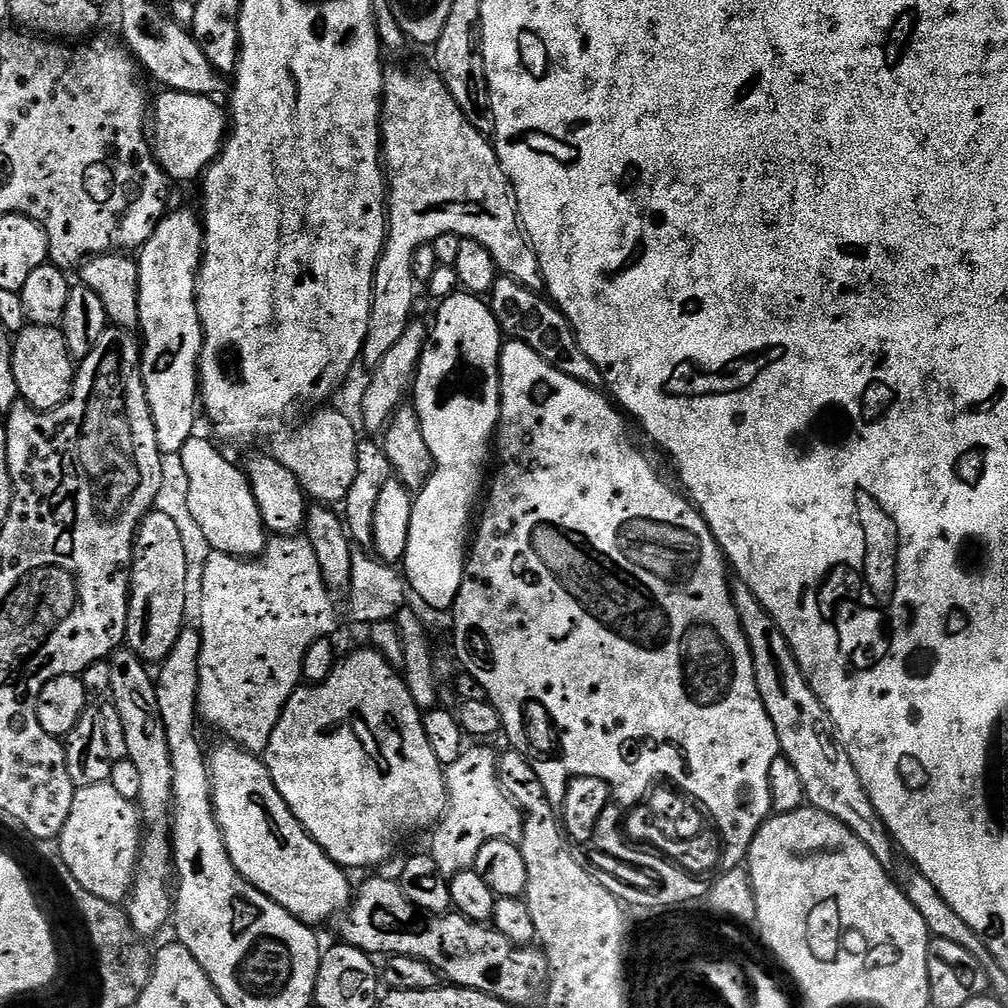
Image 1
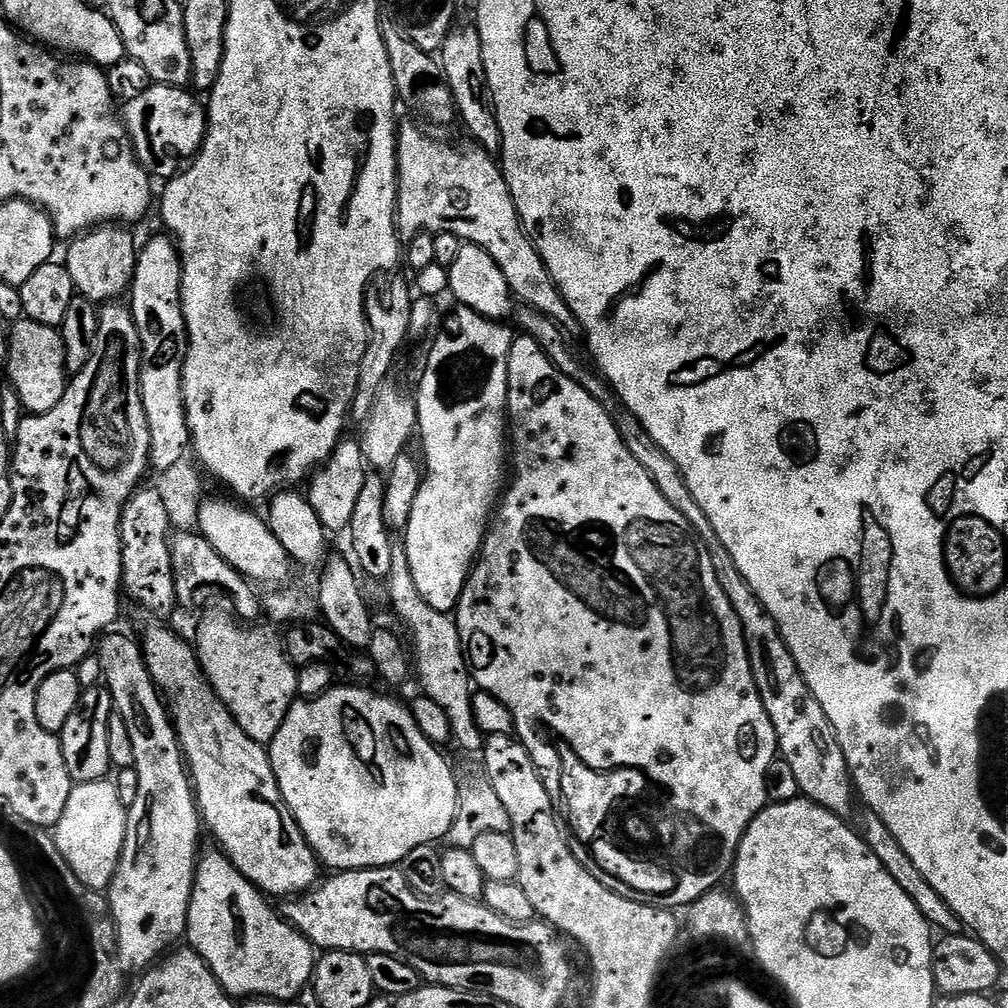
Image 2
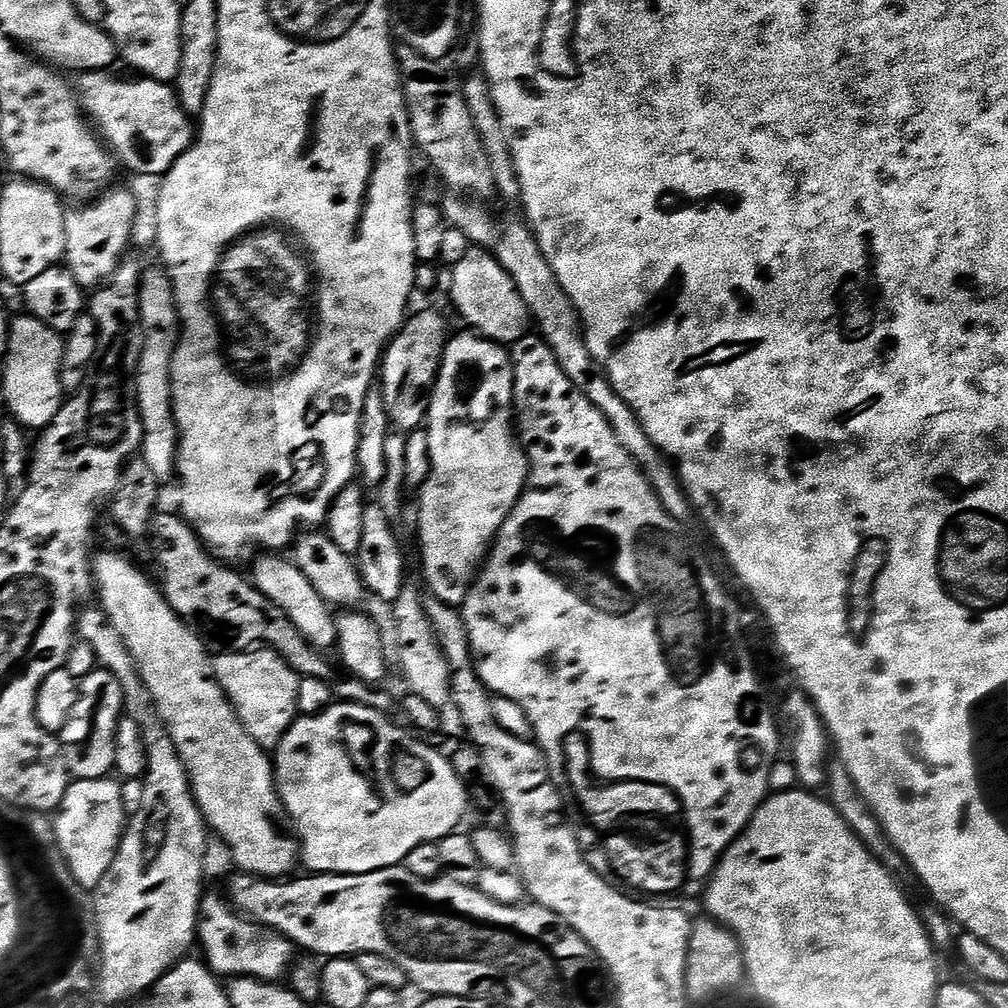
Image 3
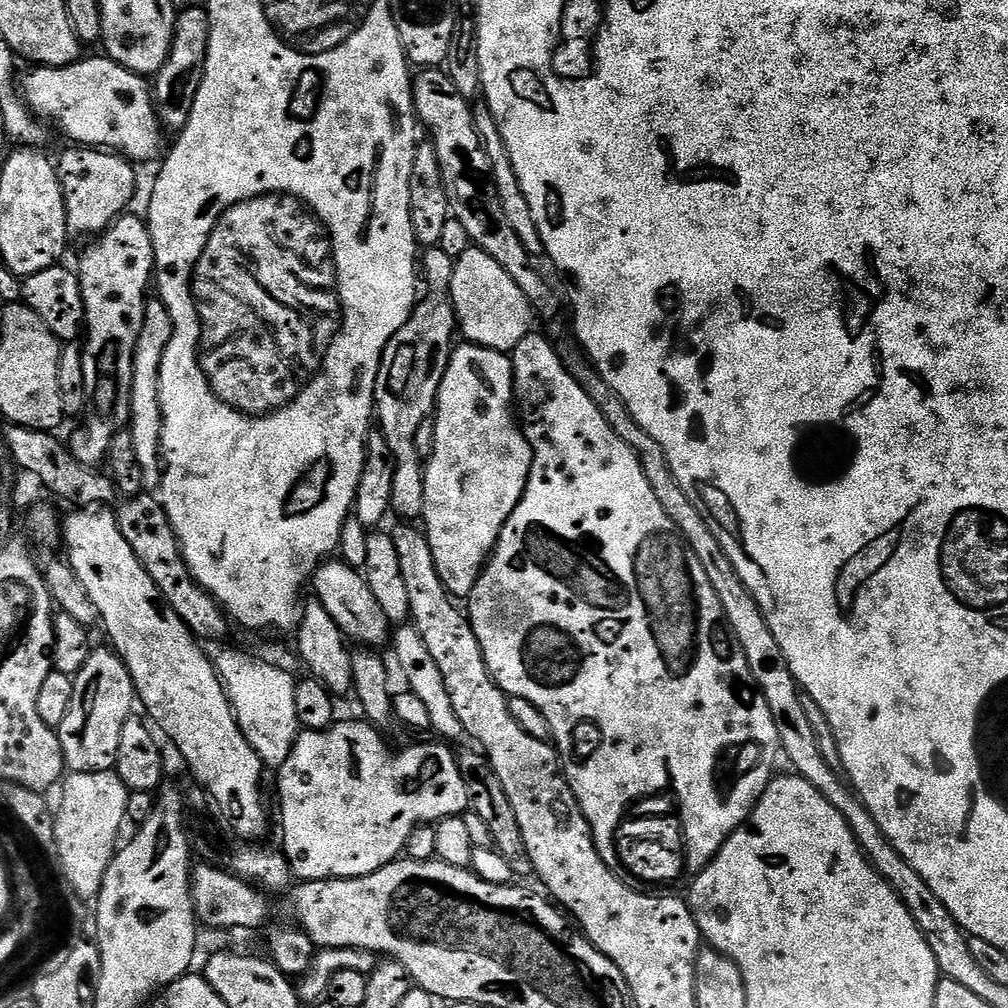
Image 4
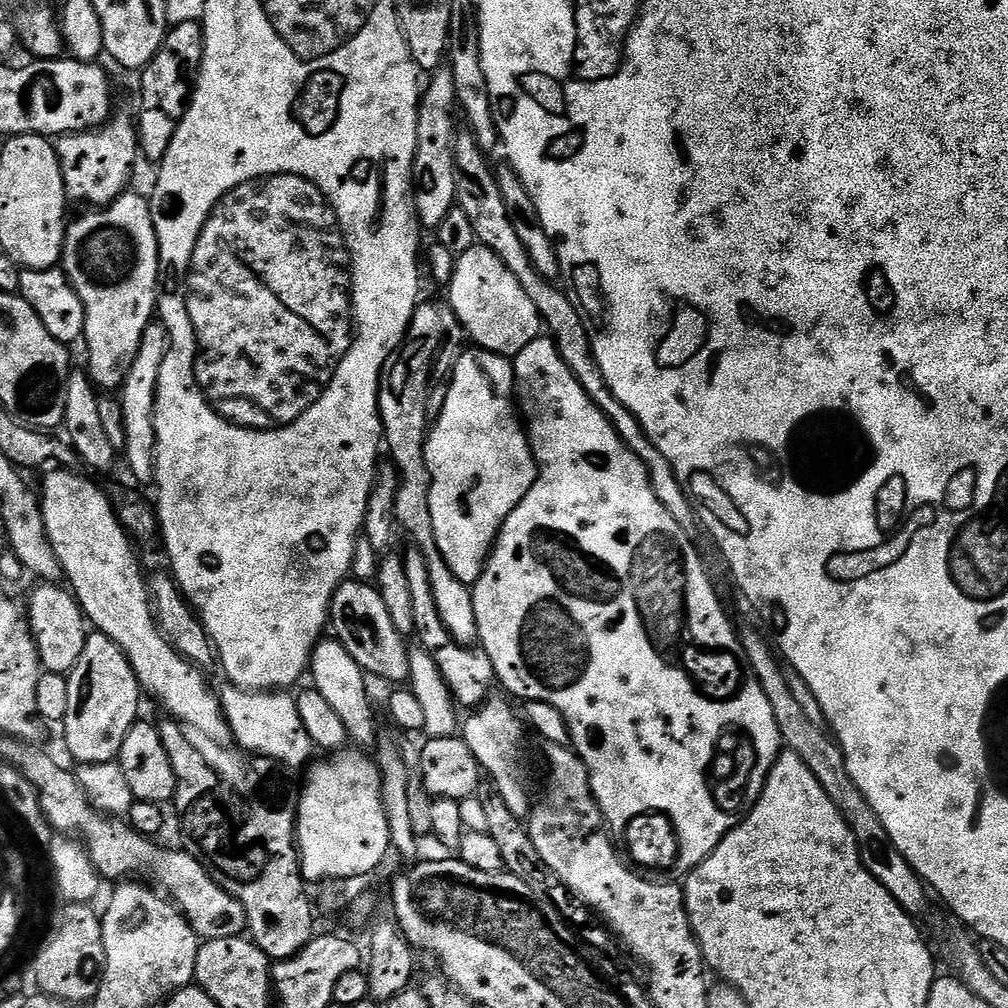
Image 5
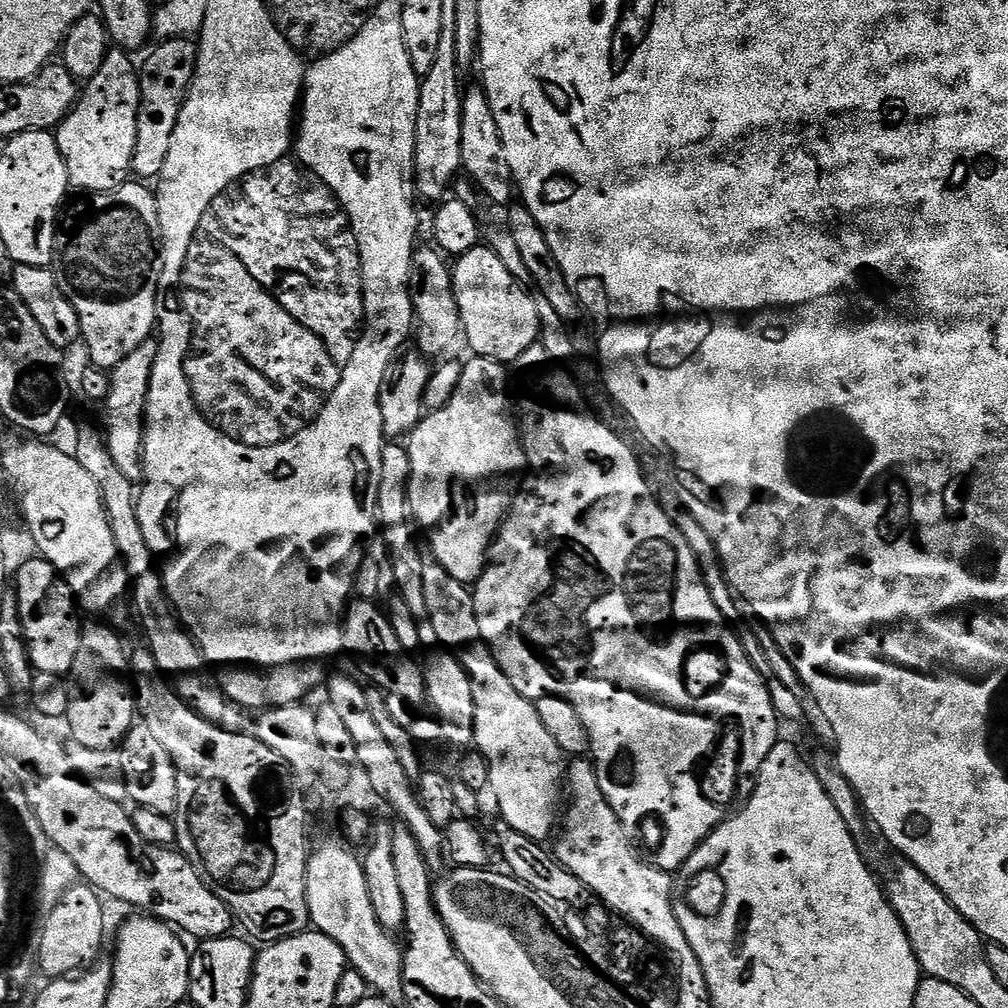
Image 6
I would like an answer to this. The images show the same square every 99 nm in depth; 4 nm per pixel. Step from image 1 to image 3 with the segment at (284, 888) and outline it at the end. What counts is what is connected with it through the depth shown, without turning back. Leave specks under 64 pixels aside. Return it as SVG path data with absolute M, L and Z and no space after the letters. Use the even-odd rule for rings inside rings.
M97 551L95 555L91 557L92 583L95 591L97 593L100 591L100 600L98 600L99 607L103 608L104 613L108 615L108 622L114 626L114 630L118 630L118 634L122 634L122 642L126 642L126 650L134 658L138 674L142 678L142 682L146 686L146 690L152 699L152 707L156 709L156 715L159 716L164 729L170 734L170 738L182 758L184 769L188 771L188 783L192 786L192 797L196 799L196 804L200 808L200 813L204 815L207 827L211 829L215 835L217 832L217 834L224 839L224 844L232 851L232 860L240 867L237 869L239 869L241 873L265 878L287 877L289 873L291 873L288 871L290 871L295 864L298 864L298 840L294 835L294 829L288 819L288 814L284 810L284 803L280 800L280 794L276 787L274 764L270 759L269 753L265 751L265 749L260 748L258 742L254 742L254 738L250 738L250 734L246 734L242 722L236 717L236 710L228 700L227 694L224 693L222 686L216 681L215 676L212 675L209 653L206 651L206 645L203 639L198 635L196 629L193 628L191 624L187 624L187 622L170 607L166 602L166 598L160 593L159 587L157 587L151 579L148 581L126 557L119 556L116 552L99 552L100 551Z

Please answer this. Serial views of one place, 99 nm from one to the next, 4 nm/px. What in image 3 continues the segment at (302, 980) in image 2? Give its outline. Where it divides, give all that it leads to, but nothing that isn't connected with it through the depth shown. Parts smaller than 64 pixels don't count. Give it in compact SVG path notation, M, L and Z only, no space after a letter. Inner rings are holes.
M205 895L200 902L198 944L204 947L202 956L208 967L220 978L253 976L256 980L283 981L294 959L292 941L233 910L220 896Z

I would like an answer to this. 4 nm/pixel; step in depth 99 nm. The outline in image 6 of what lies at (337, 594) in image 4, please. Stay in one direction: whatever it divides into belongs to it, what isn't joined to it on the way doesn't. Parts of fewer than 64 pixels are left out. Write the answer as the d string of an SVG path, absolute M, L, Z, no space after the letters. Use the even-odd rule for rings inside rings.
M353 599L344 613L344 648L352 651L360 659L360 668L369 676L371 683L388 696L406 698L408 705L414 710L427 705L428 692L424 683L421 665L412 661L413 657L404 651L398 642L398 634L394 634L394 626L389 613L379 608L379 603Z

